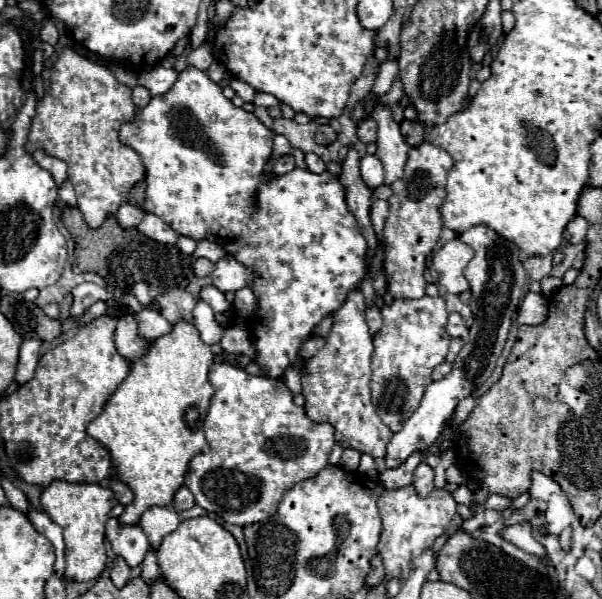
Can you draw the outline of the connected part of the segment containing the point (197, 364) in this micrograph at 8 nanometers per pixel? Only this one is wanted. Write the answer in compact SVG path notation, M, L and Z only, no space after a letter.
M180 319L172 325L170 333L158 337L148 347L144 357L132 363L128 377L108 397L102 413L88 425L88 435L100 441L110 451L114 471L134 493L134 503L124 507L124 513L118 519L120 523L134 525L140 519L140 515L152 505L170 505L174 491L184 483L188 461L198 453L210 451L202 425L206 419L210 399L214 395L214 389L208 381L208 369L212 361L212 349L200 339L198 329L192 323Z

